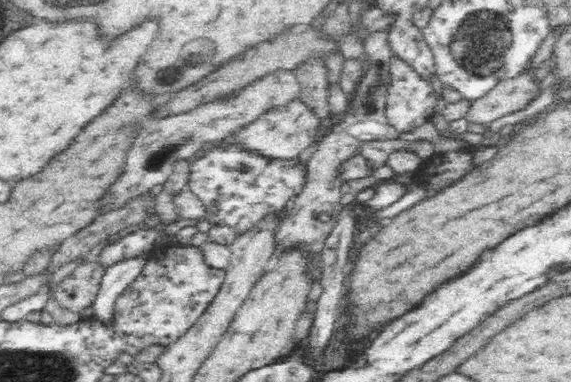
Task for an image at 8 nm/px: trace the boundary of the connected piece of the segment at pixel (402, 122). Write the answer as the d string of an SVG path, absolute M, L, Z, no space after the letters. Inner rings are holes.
M394 55L391 58L389 69L390 84L387 84L386 100L384 100L386 120L401 133L412 132L430 120L439 97L432 85L422 80L413 68L400 57Z

